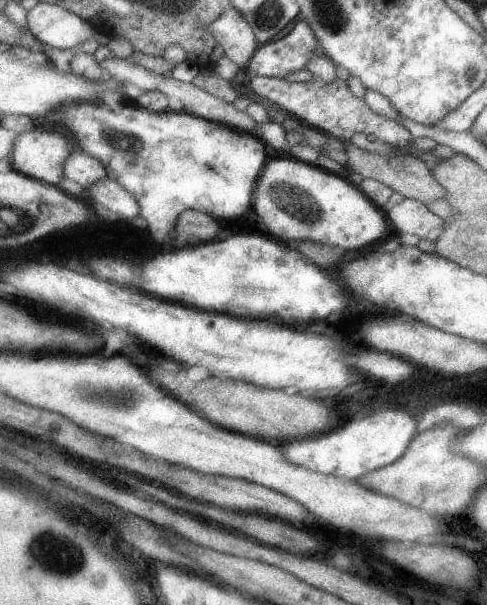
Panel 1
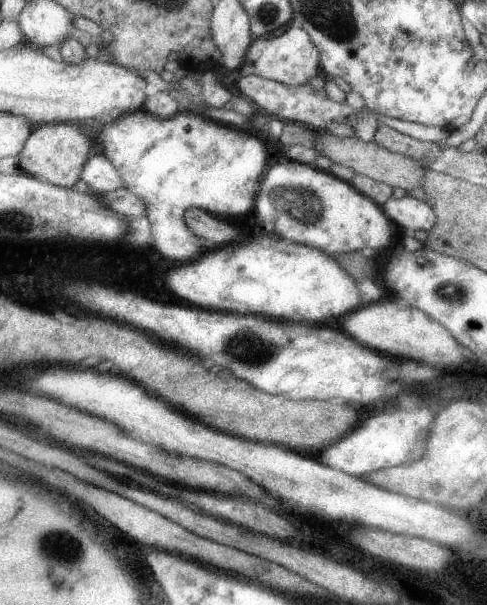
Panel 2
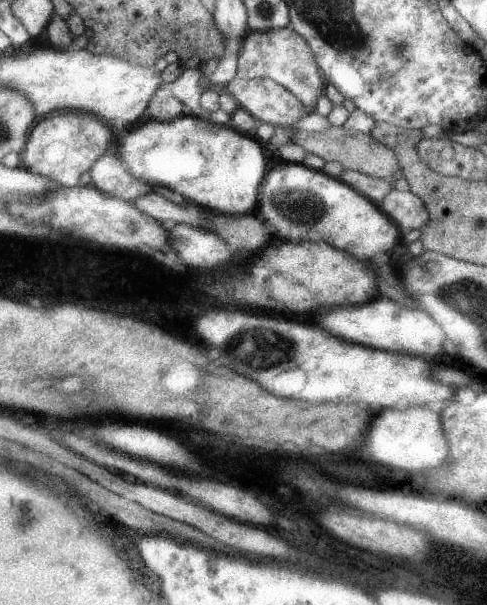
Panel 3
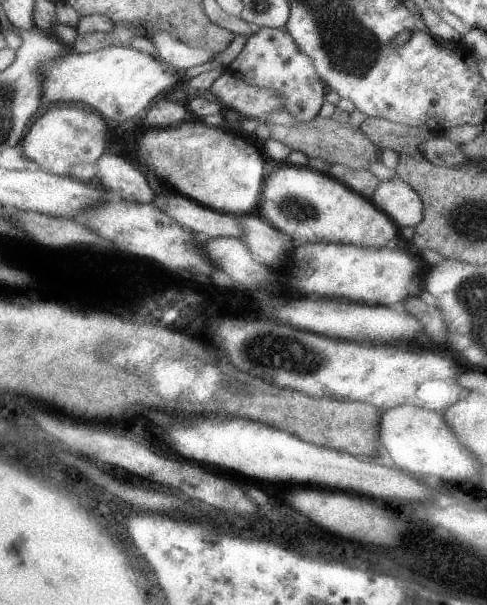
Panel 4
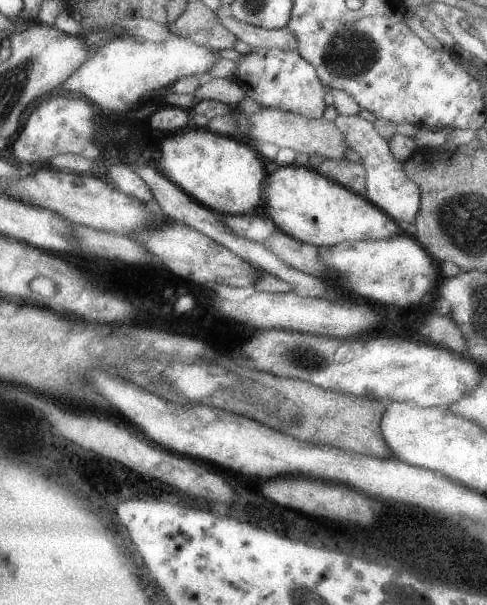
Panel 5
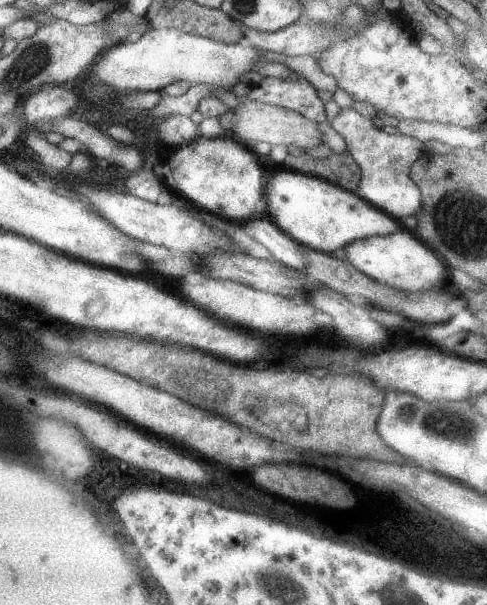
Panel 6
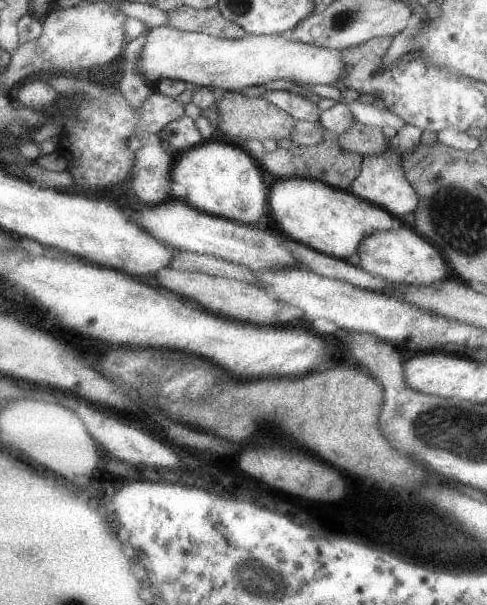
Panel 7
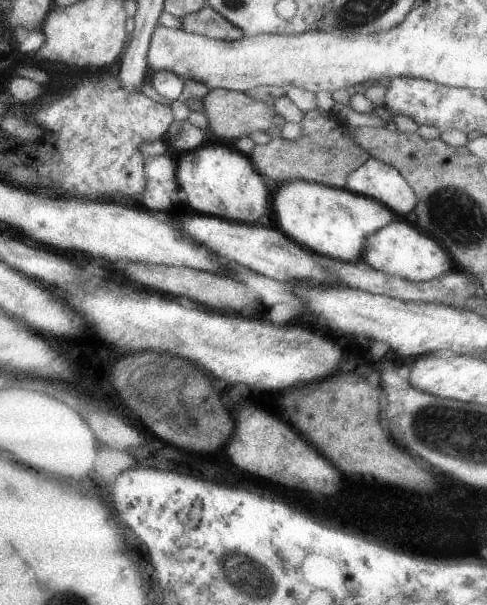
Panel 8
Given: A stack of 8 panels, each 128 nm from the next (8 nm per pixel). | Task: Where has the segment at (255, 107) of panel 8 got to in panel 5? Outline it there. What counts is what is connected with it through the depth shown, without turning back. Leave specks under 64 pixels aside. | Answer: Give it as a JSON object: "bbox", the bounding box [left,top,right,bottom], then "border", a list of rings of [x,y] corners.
{"bbox":[247,106,351,160],"border":[[[263,106],[259,109],[259,112],[257,111],[247,118],[250,124],[247,140],[255,145],[261,142],[269,142],[277,147],[289,147],[297,153],[335,160],[347,160],[347,150],[351,150],[351,146],[347,144],[347,136],[341,132],[341,128],[337,126],[335,120],[327,120],[324,117],[310,119],[292,112]]]}

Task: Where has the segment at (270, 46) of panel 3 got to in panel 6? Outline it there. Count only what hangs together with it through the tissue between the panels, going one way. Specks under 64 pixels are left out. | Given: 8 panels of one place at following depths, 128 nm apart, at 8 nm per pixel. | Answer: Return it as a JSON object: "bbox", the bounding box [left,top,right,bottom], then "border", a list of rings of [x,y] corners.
{"bbox":[249,71,327,124],"border":[[[293,71],[292,76],[285,79],[265,77],[258,86],[252,84],[249,98],[253,101],[260,101],[299,112],[302,116],[309,118],[309,121],[313,120],[315,123],[321,124],[321,122],[327,121],[327,110],[325,110],[323,100],[319,98],[317,90],[301,75],[298,76]]]}

